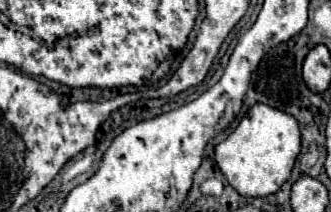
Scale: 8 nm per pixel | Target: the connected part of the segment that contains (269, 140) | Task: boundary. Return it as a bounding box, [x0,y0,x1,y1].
[215,104,301,196]

